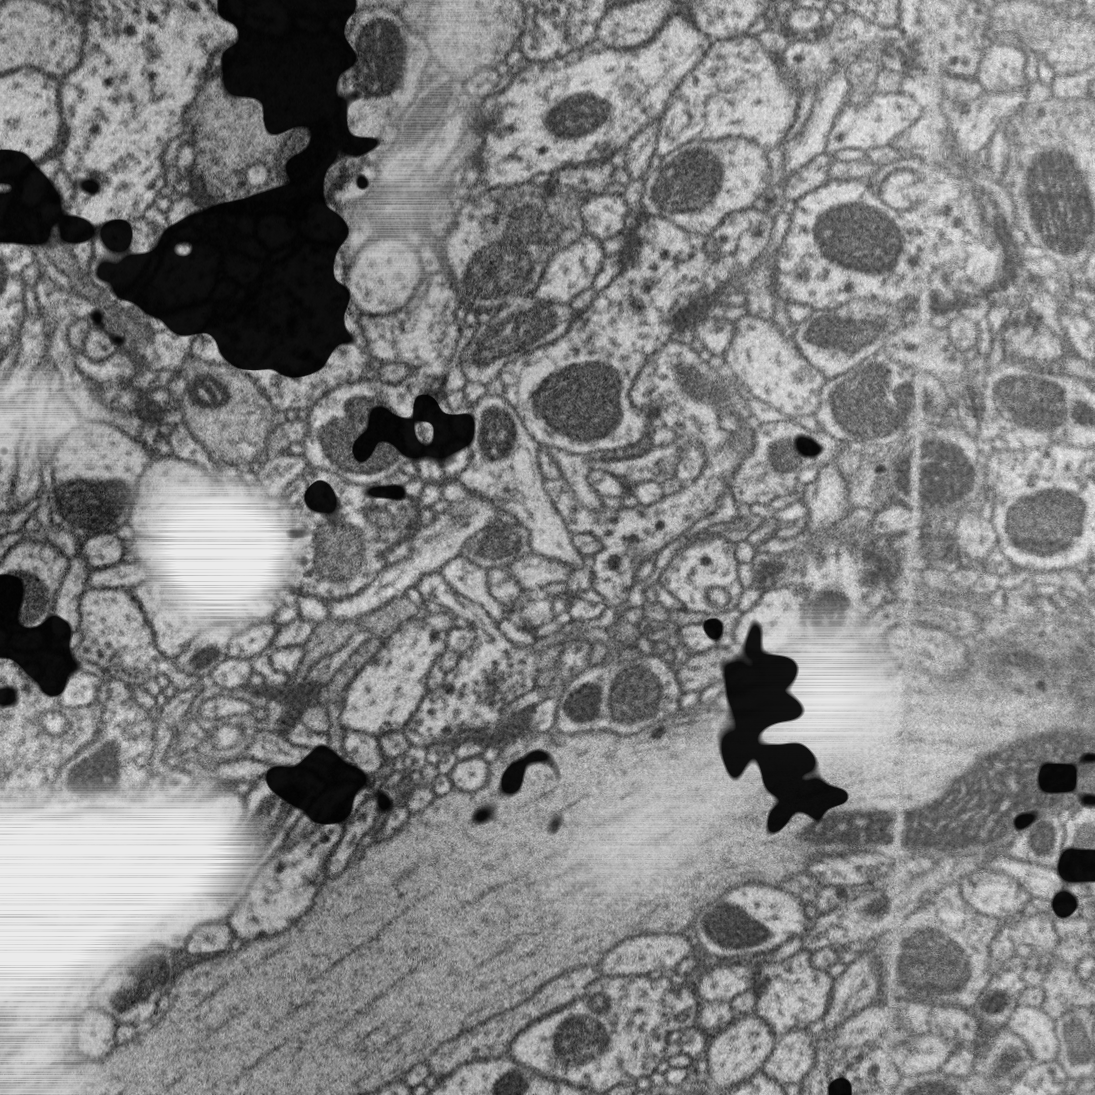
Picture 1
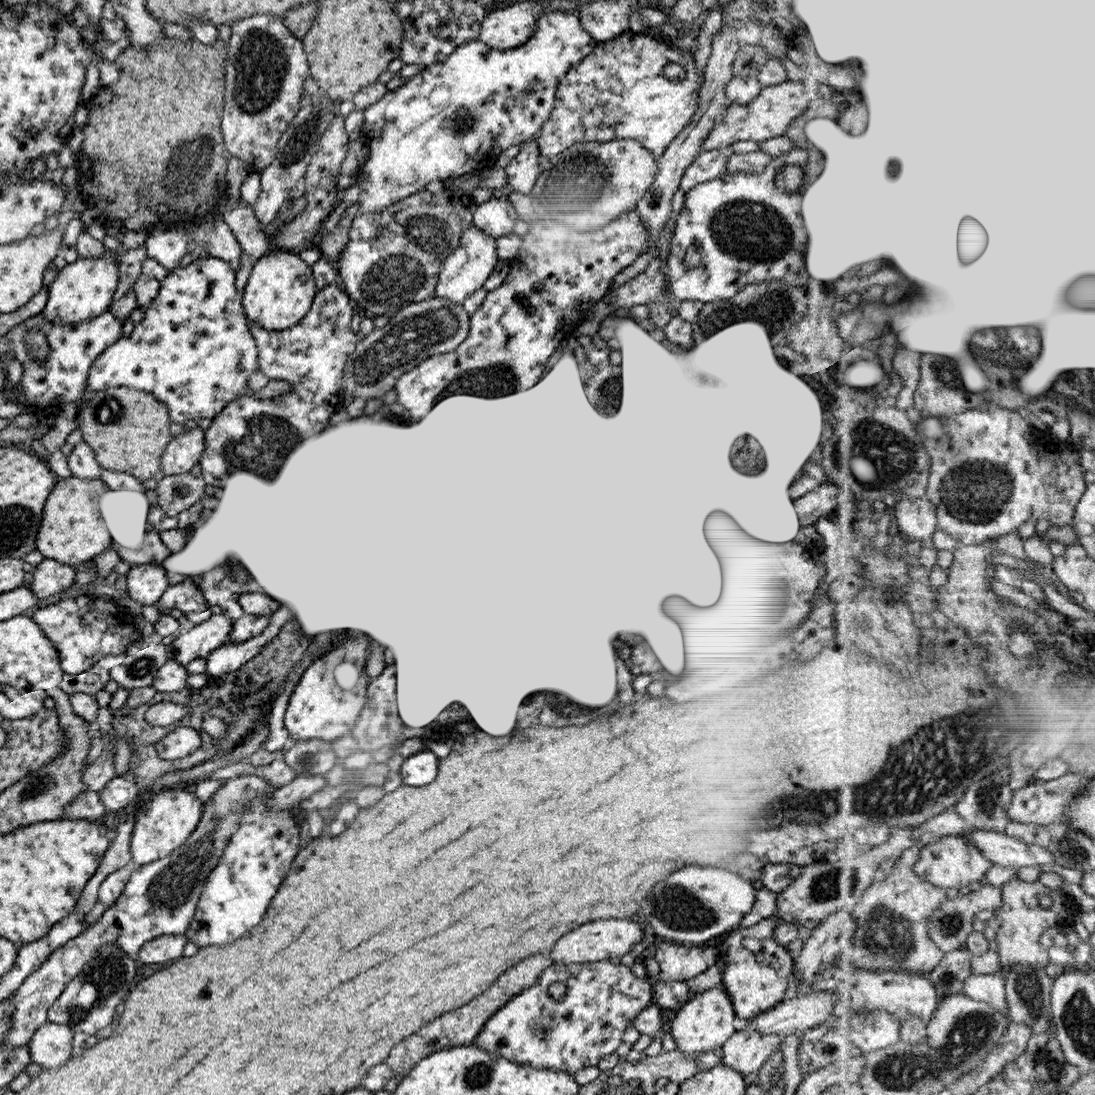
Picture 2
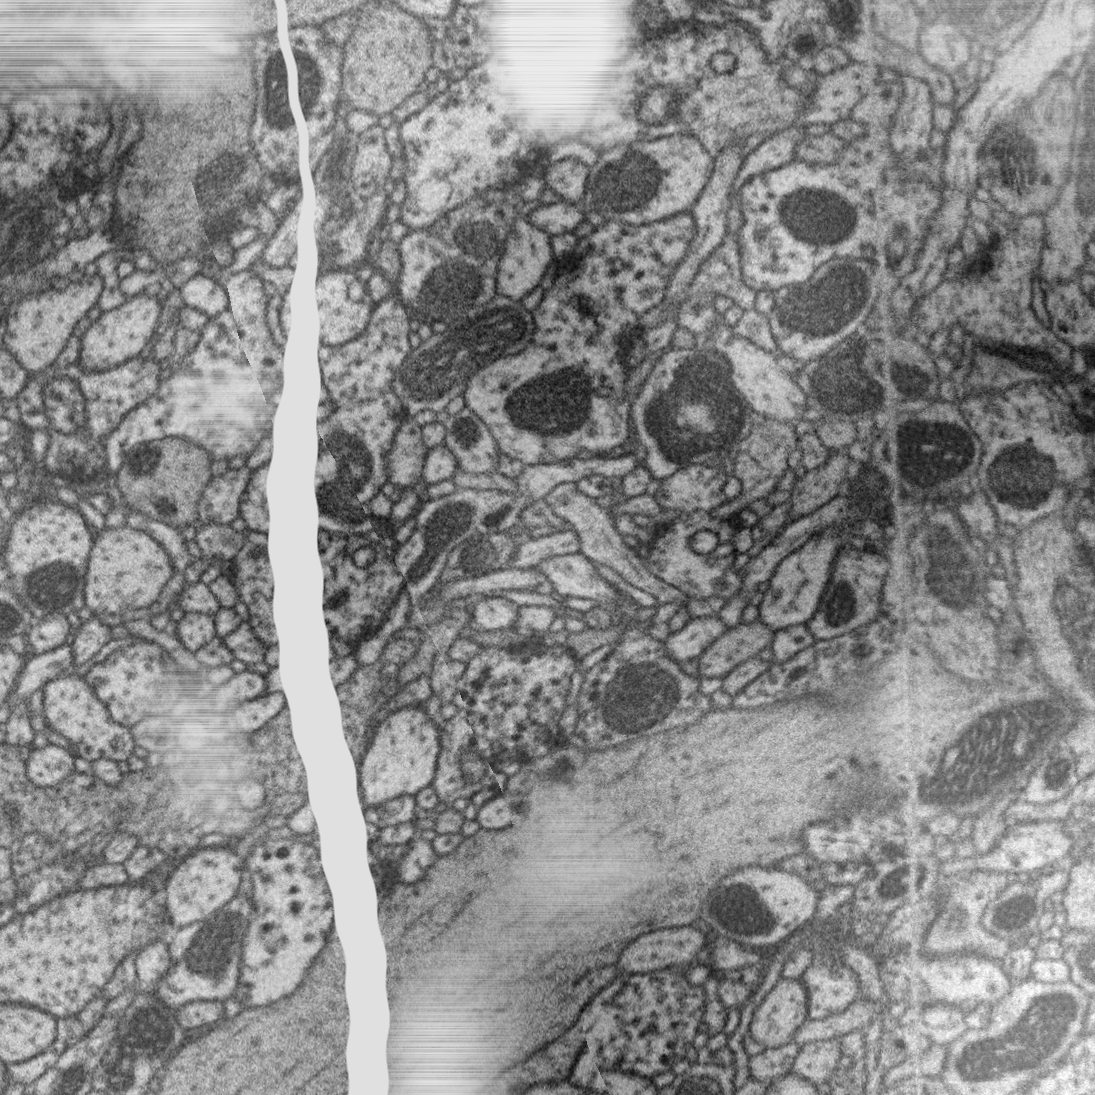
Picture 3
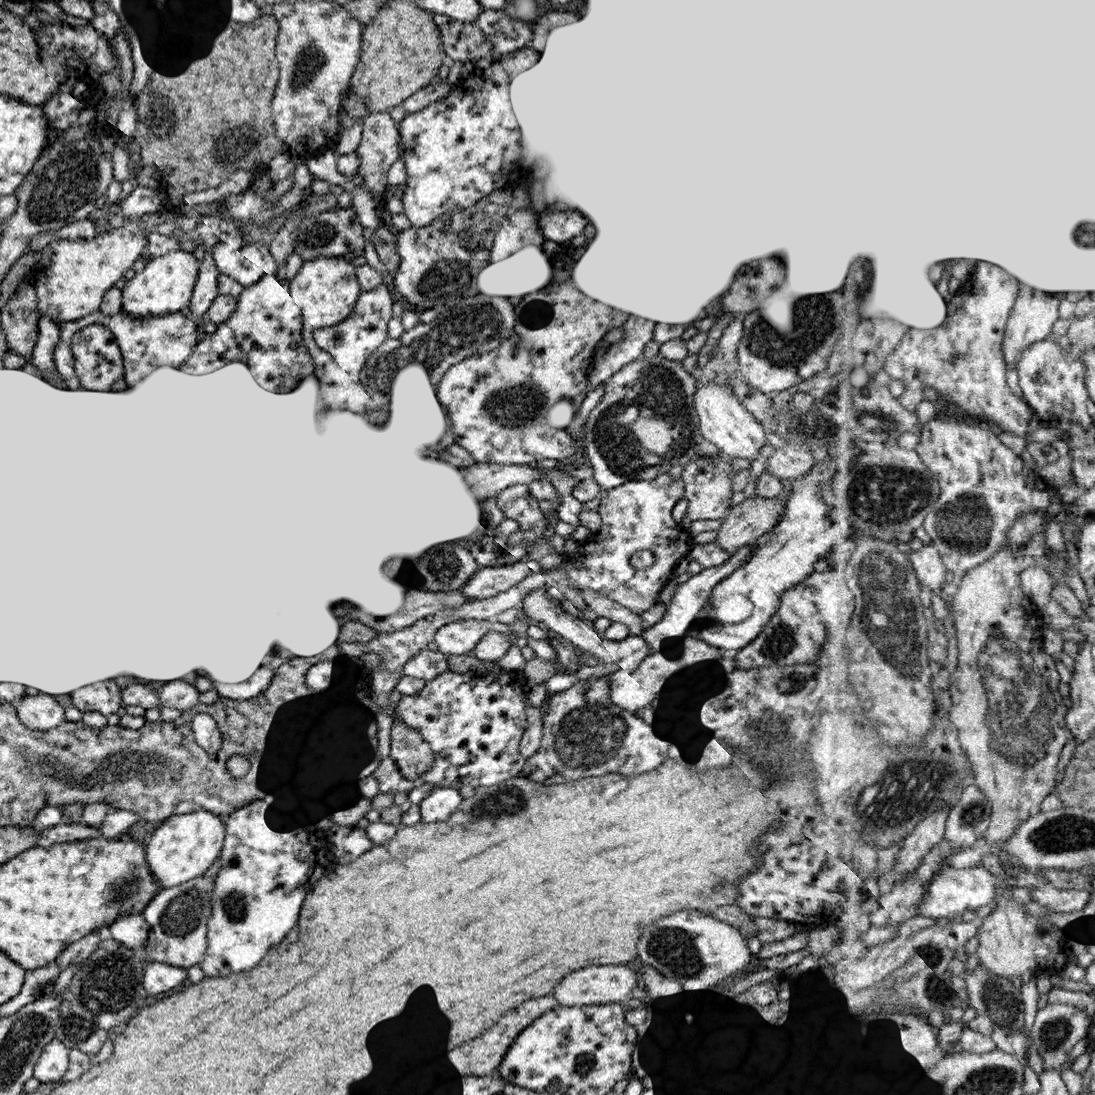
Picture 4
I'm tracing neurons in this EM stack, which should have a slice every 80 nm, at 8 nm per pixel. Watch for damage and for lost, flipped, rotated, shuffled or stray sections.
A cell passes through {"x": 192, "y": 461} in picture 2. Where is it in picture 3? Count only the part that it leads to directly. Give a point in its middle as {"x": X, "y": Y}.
{"x": 219, "y": 506}

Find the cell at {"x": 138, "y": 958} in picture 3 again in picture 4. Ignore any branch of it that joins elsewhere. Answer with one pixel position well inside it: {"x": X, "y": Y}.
{"x": 129, "y": 930}

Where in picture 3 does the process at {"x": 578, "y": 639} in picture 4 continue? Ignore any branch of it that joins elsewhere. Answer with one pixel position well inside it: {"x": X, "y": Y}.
{"x": 571, "y": 576}

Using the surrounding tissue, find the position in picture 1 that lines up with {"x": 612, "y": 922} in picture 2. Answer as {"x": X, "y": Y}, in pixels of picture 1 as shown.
{"x": 659, "y": 936}

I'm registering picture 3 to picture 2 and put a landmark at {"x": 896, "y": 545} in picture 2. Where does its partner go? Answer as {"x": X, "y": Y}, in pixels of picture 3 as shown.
{"x": 951, "y": 536}

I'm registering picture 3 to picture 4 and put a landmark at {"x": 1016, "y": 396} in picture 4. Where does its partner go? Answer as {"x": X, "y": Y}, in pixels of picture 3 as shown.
{"x": 1054, "y": 343}

